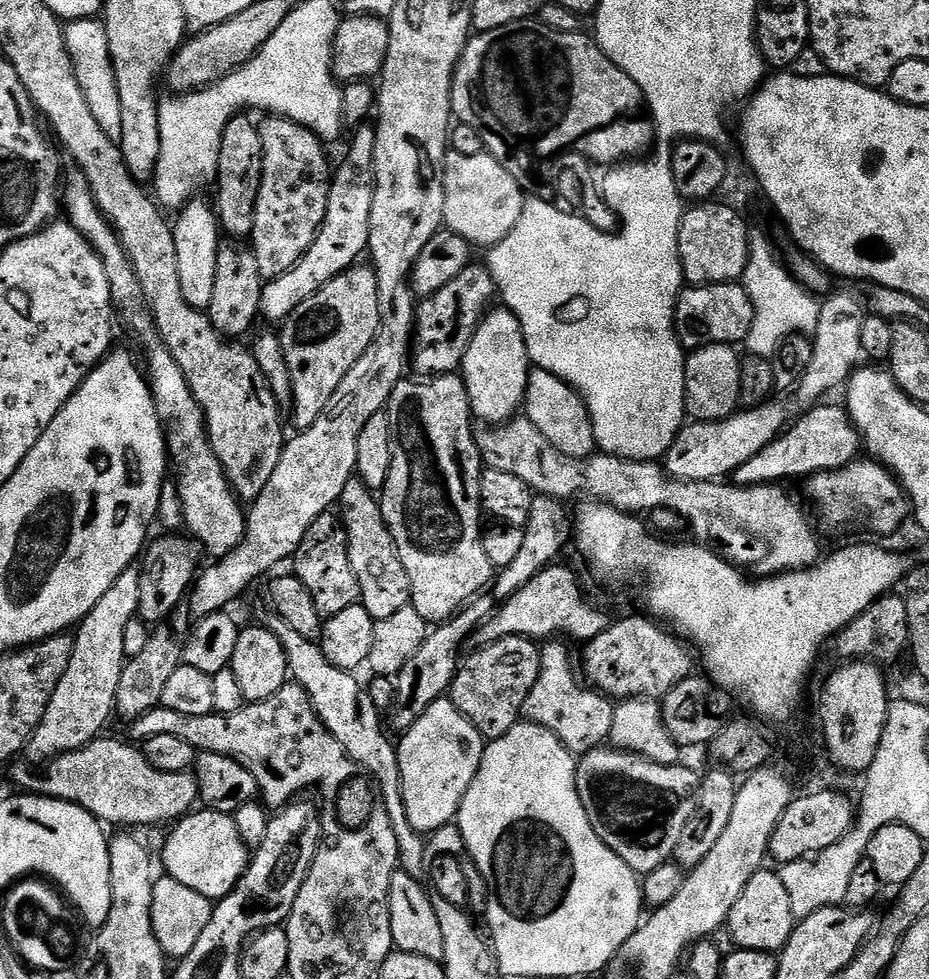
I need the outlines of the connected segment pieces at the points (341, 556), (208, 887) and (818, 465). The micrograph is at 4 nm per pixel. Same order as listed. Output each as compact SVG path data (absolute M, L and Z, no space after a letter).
M331 511L323 512L314 522L310 522L310 530L302 537L294 557L294 574L310 590L310 598L314 598L314 607L322 618L339 614L346 606L354 606L360 598L358 578L354 574L354 566L350 566L348 553L348 533L339 515L332 516Z
M193 810L171 825L172 833L164 840L164 869L170 878L198 890L202 898L219 902L231 896L234 886L248 869L249 849L238 834L235 819L227 812Z
M820 402L809 407L805 411L808 413L796 425L793 423L787 431L777 436L774 442L770 442L762 451L754 454L750 462L742 462L742 466L738 466L734 473L735 483L751 486L788 482L784 480L796 480L799 476L817 476L819 472L833 472L857 459L862 452L862 441L848 416L847 407L840 405L839 408L836 404L828 403Z

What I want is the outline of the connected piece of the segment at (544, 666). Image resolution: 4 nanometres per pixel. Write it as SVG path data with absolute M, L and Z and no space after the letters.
M552 638L540 648L538 682L534 682L534 690L526 694L522 716L527 723L550 730L550 734L554 734L554 738L558 738L558 742L562 742L562 746L566 746L566 750L572 753L573 757L579 758L590 750L605 747L609 743L610 726L614 726L614 704L603 692L596 691L581 679L577 665L576 668L572 665L572 652L567 646L569 647L563 639Z

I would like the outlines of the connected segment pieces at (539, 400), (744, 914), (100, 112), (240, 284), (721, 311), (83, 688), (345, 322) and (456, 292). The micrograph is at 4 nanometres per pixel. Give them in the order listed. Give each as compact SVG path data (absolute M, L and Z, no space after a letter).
M533 367L528 374L528 391L524 393L523 411L530 422L542 430L542 434L563 456L583 458L593 455L596 435L592 429L592 419L584 401L564 380L558 379L546 370Z
M758 871L754 878L750 878L750 882L746 882L746 890L738 894L738 902L734 902L734 910L730 910L728 915L726 927L733 936L737 949L779 953L798 923L798 917L790 910L790 894L786 894L786 886L782 886L779 871L768 871Z
M98 18L69 21L64 27L66 46L74 64L75 77L86 94L90 110L110 140L119 143L122 138L122 114L120 114L120 96L117 90L115 70L109 54L109 36L103 21Z
M240 242L221 243L216 255L214 270L214 290L206 314L212 325L226 338L244 338L252 328L252 323L260 316L262 290L266 277L258 270L258 258L251 247Z
M743 283L697 284L681 291L676 299L676 336L685 349L705 346L743 345L754 322L754 306Z
M133 566L118 574L114 586L98 598L94 610L90 610L90 614L86 614L86 618L76 625L66 674L58 678L58 686L54 686L54 694L50 694L50 706L46 706L42 722L38 722L28 745L24 747L22 756L29 765L47 764L55 756L85 748L103 733L100 731L107 726L108 719L113 719L118 681L122 678L129 651L128 627L138 616L138 598L142 587L140 573L141 569Z
M353 266L338 274L282 322L280 345L286 354L286 366L292 383L292 420L297 429L314 426L332 403L334 390L346 378L346 370L362 358L374 338L378 322L378 278L371 266Z
M472 262L462 270L462 274L458 274L458 278L454 278L443 284L441 288L435 289L431 296L423 297L416 309L416 331L410 351L411 367L413 369L416 367L420 371L417 373L424 378L455 373L463 365L464 355L478 330L480 321L493 307L497 296L496 283L490 270L483 263Z

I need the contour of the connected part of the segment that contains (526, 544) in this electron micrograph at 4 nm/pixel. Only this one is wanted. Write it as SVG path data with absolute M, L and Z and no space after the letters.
M539 494L532 497L532 509L530 518L524 523L524 537L522 546L515 556L514 562L510 566L499 569L495 573L494 583L491 585L490 592L497 596L497 601L503 602L509 600L520 587L530 578L534 578L543 568L551 568L553 564L561 559L560 551L564 547L569 547L570 541L574 536L574 520L563 503L559 500L552 500L549 496Z

